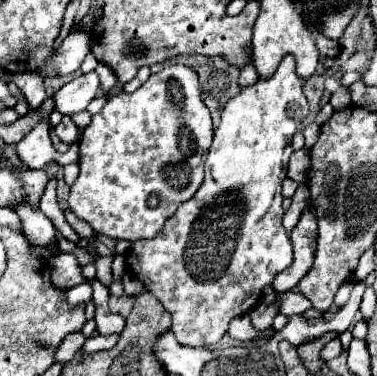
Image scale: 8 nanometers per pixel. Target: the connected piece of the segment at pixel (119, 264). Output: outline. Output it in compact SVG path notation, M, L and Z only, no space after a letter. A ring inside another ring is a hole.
M116 254L114 262L112 262L112 276L114 276L114 280L120 282L122 276L124 276L124 272L126 272L126 258L120 256L120 254Z

